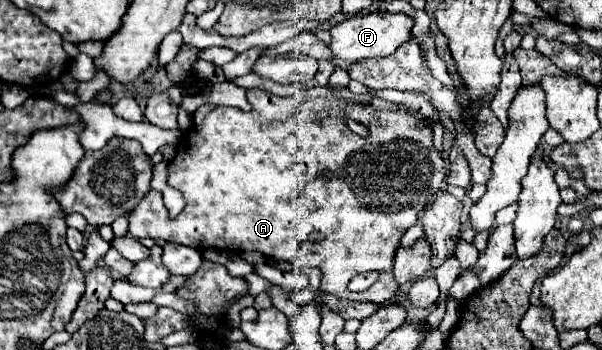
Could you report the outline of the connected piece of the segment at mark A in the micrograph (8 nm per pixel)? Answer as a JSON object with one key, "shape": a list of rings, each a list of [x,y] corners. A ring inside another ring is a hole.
{"shape":[[[250,89],[246,91],[248,103],[252,105],[252,111],[244,113],[238,107],[216,107],[214,111],[210,111],[206,115],[206,119],[202,121],[202,125],[194,125],[190,127],[182,139],[180,139],[180,153],[168,163],[168,185],[178,189],[184,195],[186,207],[178,217],[168,217],[168,211],[164,209],[162,203],[162,193],[158,191],[150,191],[140,205],[132,211],[130,215],[130,235],[136,239],[142,237],[162,237],[164,241],[172,241],[178,245],[186,245],[186,247],[194,247],[198,251],[204,249],[218,249],[218,251],[226,251],[226,253],[236,253],[236,251],[260,251],[270,259],[284,259],[290,261],[296,269],[300,267],[316,267],[322,271],[322,281],[320,281],[320,289],[324,293],[336,295],[338,299],[350,299],[350,301],[368,301],[368,303],[376,303],[376,305],[386,305],[388,301],[392,301],[398,293],[398,283],[392,277],[392,261],[394,261],[394,251],[400,245],[400,237],[406,233],[406,229],[410,229],[416,221],[418,221],[418,213],[426,207],[428,199],[440,191],[442,181],[446,179],[446,165],[444,159],[440,157],[438,149],[432,145],[432,127],[428,123],[424,123],[422,119],[406,113],[406,111],[388,111],[388,109],[376,109],[372,105],[368,107],[358,107],[354,103],[342,103],[342,99],[338,97],[308,97],[308,95],[292,95],[292,97],[278,97],[272,93],[266,93],[262,89]],[[344,119],[354,119],[354,121],[362,121],[362,125],[368,127],[368,135],[360,137],[356,133],[352,133]],[[364,271],[378,271],[380,279],[368,287],[362,293],[352,293],[348,289],[348,281]]]}

